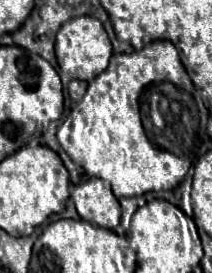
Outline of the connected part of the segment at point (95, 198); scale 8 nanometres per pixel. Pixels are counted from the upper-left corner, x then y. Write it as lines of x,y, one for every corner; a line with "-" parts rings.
89,179
71,187
71,199
81,219
105,229
115,229
121,223
119,199
111,193
103,179

